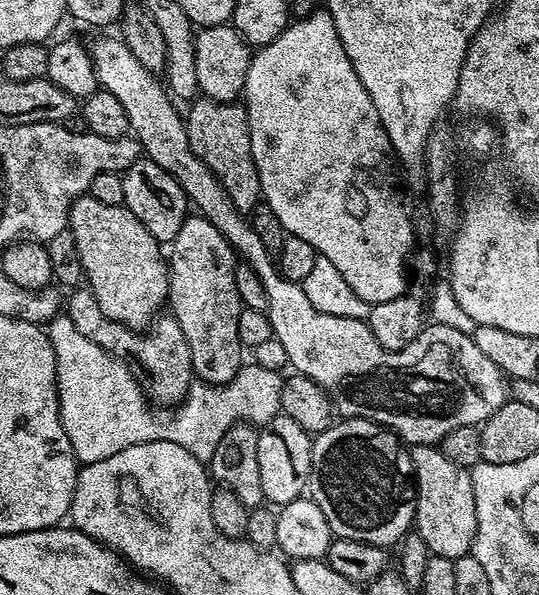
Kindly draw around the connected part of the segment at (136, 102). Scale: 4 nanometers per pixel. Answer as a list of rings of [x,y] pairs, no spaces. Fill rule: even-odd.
[[[120,37],[97,38],[93,43],[88,43],[87,49],[97,73],[98,87],[111,92],[111,96],[115,96],[119,104],[123,104],[129,129],[135,135],[144,157],[166,170],[183,188],[186,199],[192,205],[193,202],[197,205],[196,213],[215,224],[215,228],[226,238],[234,251],[240,257],[241,254],[245,257],[242,258],[244,265],[253,269],[255,276],[259,276],[263,284],[273,337],[279,340],[279,344],[283,344],[289,366],[296,373],[315,380],[315,384],[319,384],[319,388],[323,388],[328,394],[334,411],[342,419],[370,418],[380,426],[392,430],[402,443],[410,447],[432,446],[440,444],[455,428],[480,427],[481,423],[489,419],[507,401],[506,375],[502,374],[498,366],[491,364],[491,360],[487,360],[483,352],[479,352],[472,334],[459,332],[459,328],[429,324],[402,350],[388,350],[379,344],[379,340],[375,340],[365,318],[348,318],[319,312],[315,304],[307,300],[307,292],[302,283],[292,282],[281,275],[274,255],[270,254],[267,248],[263,248],[263,240],[259,240],[252,221],[235,208],[211,168],[207,168],[207,164],[203,164],[199,156],[195,156],[185,131],[185,118],[177,115],[177,110],[173,107],[174,99],[167,93],[162,79],[154,71],[143,68],[139,60],[135,60],[131,48],[127,48],[127,44]]]

